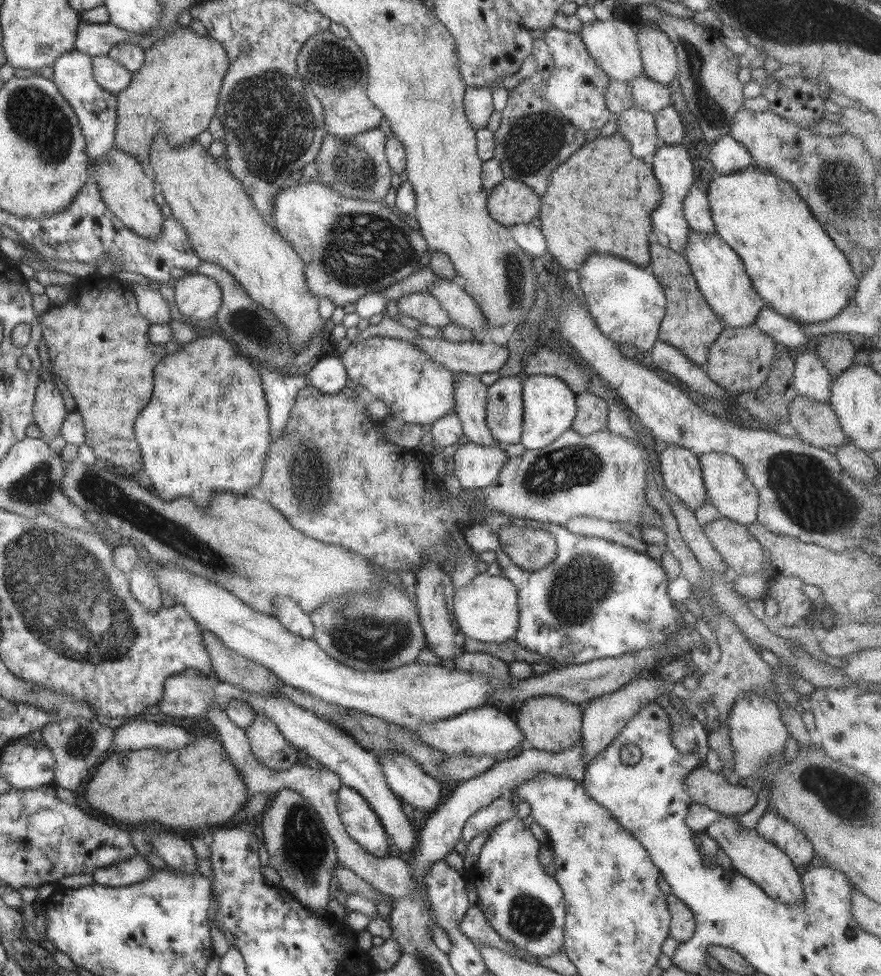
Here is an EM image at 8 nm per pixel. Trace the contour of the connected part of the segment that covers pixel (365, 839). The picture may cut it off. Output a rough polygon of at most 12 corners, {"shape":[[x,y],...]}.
{"shape":[[338,789],[343,828],[361,848],[387,857],[386,836],[371,807]]}

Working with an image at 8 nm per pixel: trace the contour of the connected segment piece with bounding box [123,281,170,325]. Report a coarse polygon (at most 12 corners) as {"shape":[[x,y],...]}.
{"shape":[[136,281],[131,290],[149,324],[169,324],[169,308],[158,291]]}

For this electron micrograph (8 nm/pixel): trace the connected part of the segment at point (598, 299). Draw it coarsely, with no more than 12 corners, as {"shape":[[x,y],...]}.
{"shape":[[589,256],[579,288],[603,336],[638,355],[666,299],[646,268]]}

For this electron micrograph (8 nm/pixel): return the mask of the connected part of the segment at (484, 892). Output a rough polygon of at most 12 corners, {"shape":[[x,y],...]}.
{"shape":[[521,819],[489,831],[475,906],[535,958],[562,948],[561,887]]}

